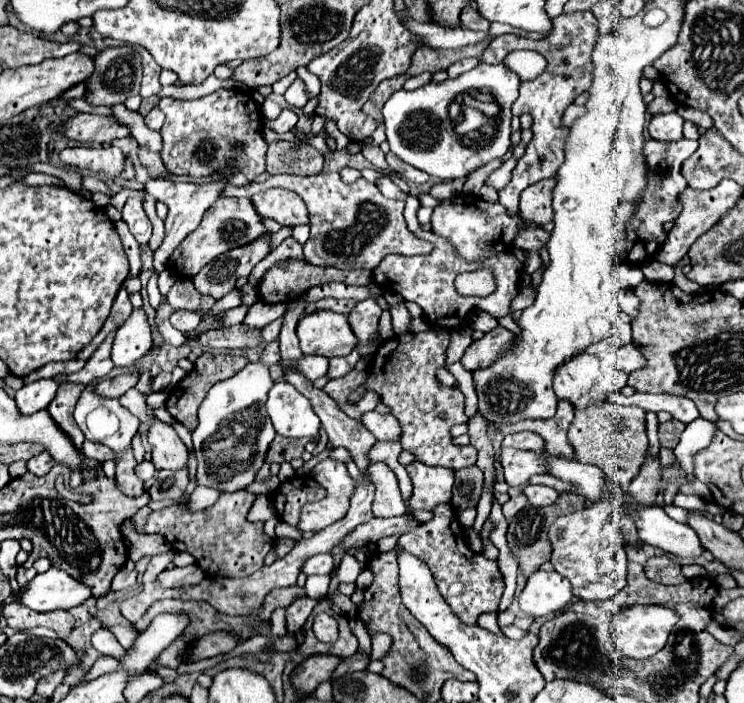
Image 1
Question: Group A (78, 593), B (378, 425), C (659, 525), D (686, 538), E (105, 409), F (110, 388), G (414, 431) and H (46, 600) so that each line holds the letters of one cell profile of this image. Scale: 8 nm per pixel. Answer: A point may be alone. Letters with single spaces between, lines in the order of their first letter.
A H
B
C D
E
F
G

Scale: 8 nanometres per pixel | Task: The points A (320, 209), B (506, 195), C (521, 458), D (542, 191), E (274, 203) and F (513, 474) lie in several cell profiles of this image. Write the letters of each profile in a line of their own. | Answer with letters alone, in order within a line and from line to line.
A
B
C F
D
E

